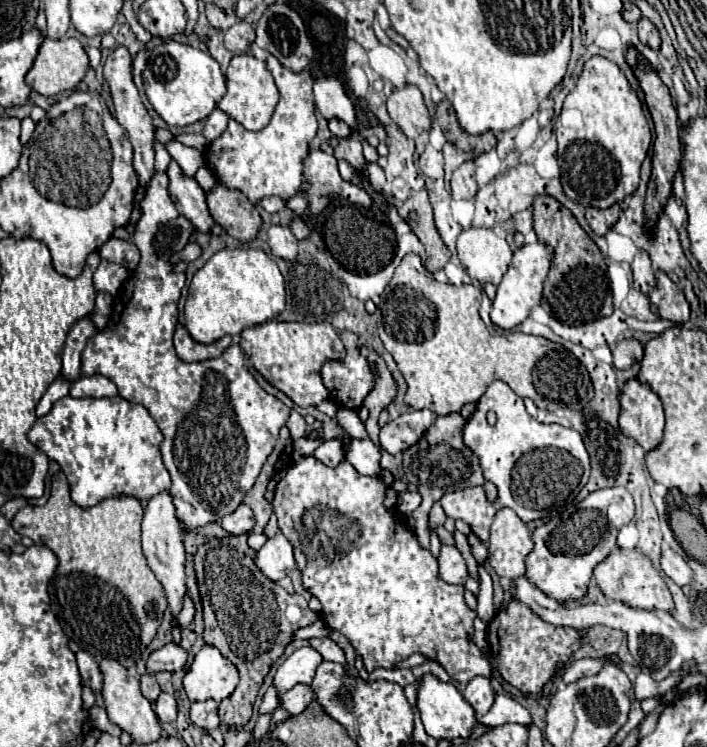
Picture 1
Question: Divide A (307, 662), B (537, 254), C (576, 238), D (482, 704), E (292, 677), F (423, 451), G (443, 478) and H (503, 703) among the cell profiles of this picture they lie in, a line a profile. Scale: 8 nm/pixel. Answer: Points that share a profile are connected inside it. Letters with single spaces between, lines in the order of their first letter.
A E
B
C
D
F G
H

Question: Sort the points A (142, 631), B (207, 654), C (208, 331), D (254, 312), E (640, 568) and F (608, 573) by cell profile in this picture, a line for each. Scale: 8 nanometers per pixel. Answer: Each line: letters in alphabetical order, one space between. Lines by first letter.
A
B
C D
E F

